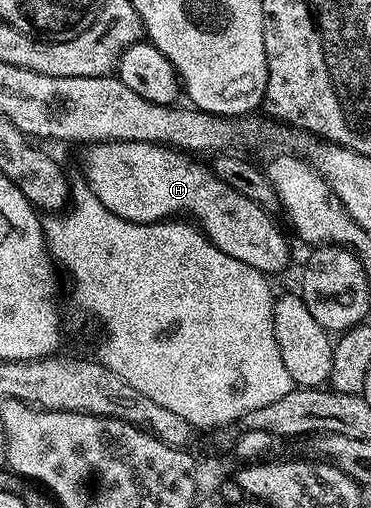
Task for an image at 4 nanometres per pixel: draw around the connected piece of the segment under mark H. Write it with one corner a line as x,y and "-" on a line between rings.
122,140
92,142
85,151
86,156
82,159
85,186
90,187
100,205
116,217
129,223
160,223
163,219
189,217
198,230
212,241
212,245
220,249
220,253
228,253
228,257
236,257
236,261
252,265
252,269
262,272
263,276
278,275
289,265
290,243
274,224
277,223
275,216
260,209
256,201
248,201
248,197
236,193
236,189
228,189
228,185
224,185
224,181
220,181
220,177
216,177
205,162
197,163
193,154
160,143

